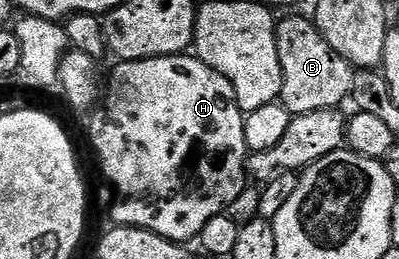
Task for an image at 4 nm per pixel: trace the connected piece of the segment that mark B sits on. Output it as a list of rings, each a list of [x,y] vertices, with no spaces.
[[[310,17],[307,18],[282,18],[278,19],[277,25],[275,27],[275,39],[277,40],[277,52],[279,53],[279,59],[281,60],[281,72],[283,73],[283,87],[279,93],[279,98],[281,99],[282,106],[287,109],[292,116],[297,114],[308,114],[309,112],[319,112],[321,110],[333,110],[342,107],[342,102],[345,103],[351,97],[351,85],[356,76],[356,71],[353,69],[350,62],[344,60],[344,58],[334,50],[325,40],[325,36],[321,36],[321,32],[315,26],[314,21]]]

